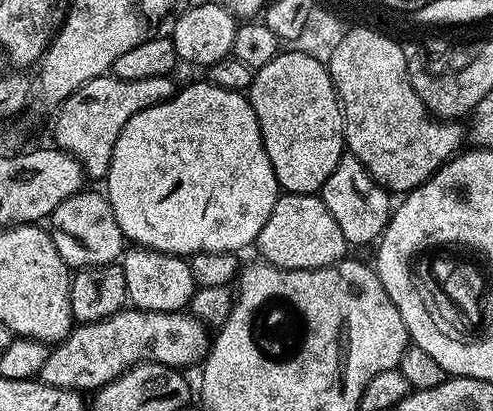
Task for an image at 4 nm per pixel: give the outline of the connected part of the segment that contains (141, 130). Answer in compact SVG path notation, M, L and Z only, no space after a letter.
M201 79L197 85L177 88L170 100L158 103L154 107L146 107L146 111L138 111L126 127L122 127L122 135L118 135L118 143L114 143L114 155L110 159L106 178L106 196L114 207L114 219L118 219L118 227L122 227L125 238L133 246L142 249L153 249L159 253L172 253L176 257L190 259L196 253L206 251L226 251L236 253L253 244L256 236L262 231L266 219L270 219L270 211L274 211L274 203L282 192L278 179L274 175L274 167L270 167L270 155L266 155L266 147L262 143L262 135L258 127L258 119L252 110L252 104L244 93L226 91L213 85L207 79Z

